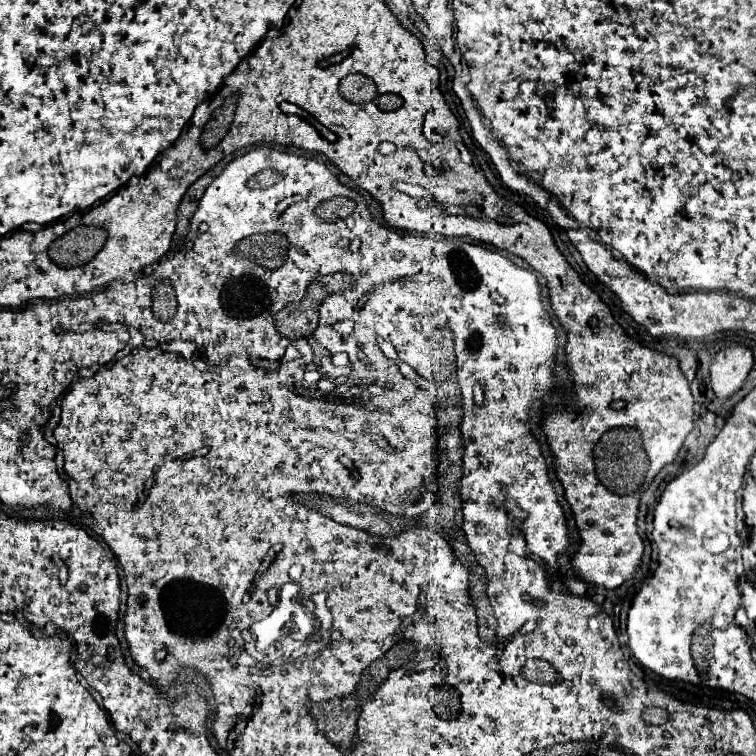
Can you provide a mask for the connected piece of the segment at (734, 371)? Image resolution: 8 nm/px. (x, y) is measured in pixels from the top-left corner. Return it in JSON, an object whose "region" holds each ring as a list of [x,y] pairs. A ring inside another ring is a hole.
{"region":[[[729,346],[715,354],[709,374],[711,386],[717,398],[729,398],[735,394],[753,366],[753,352],[747,346]]]}

